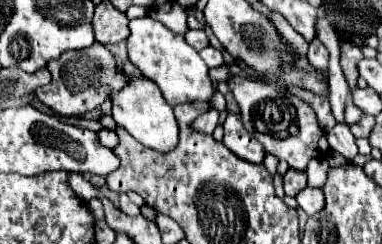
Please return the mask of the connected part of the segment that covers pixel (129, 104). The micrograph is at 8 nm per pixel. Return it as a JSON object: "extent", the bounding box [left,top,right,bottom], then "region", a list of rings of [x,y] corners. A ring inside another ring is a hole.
{"extent":[112,75,178,153],"region":[[[126,75],[128,85],[124,85],[116,95],[112,95],[112,117],[118,125],[122,125],[134,139],[138,139],[144,147],[156,149],[160,153],[168,153],[178,143],[178,123],[174,119],[172,107],[160,95],[160,89],[144,77]]]}

